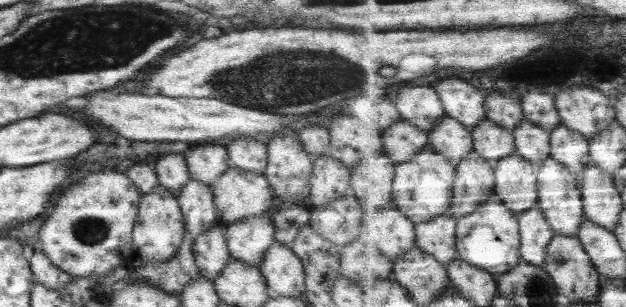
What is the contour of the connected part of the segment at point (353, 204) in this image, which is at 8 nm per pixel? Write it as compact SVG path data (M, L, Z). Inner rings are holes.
M346 192L327 205L311 208L308 225L327 241L341 247L360 236L364 212L354 194Z

